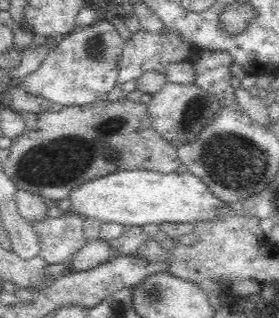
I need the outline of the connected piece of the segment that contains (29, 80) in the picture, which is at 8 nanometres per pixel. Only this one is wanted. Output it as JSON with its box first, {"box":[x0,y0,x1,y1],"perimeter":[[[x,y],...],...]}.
{"box":[20,19,125,108],"perimeter":[[[106,19],[96,20],[87,27],[79,26],[47,54],[36,71],[20,78],[21,86],[28,94],[42,96],[62,108],[104,101],[106,95],[117,86],[119,58],[124,45],[125,41],[118,30]]]}

